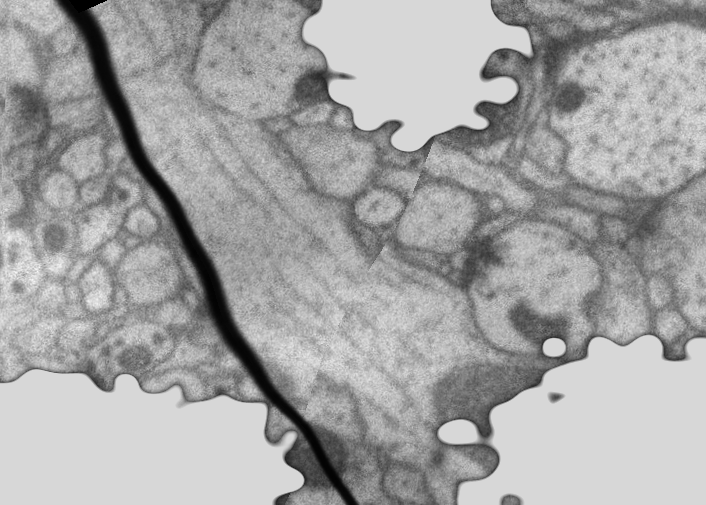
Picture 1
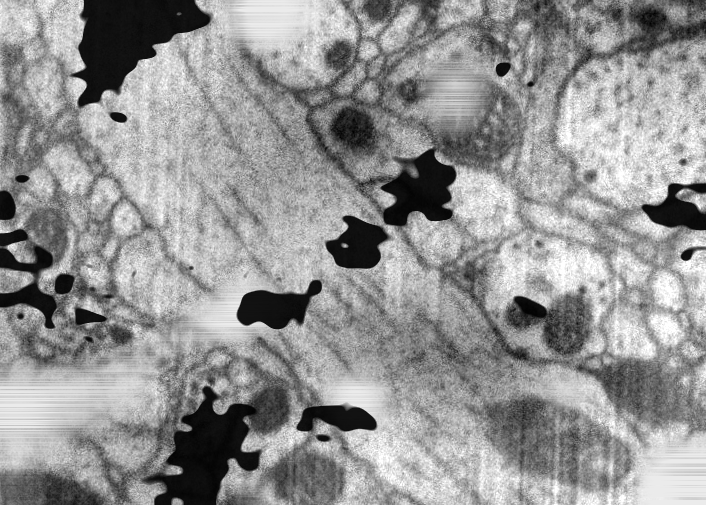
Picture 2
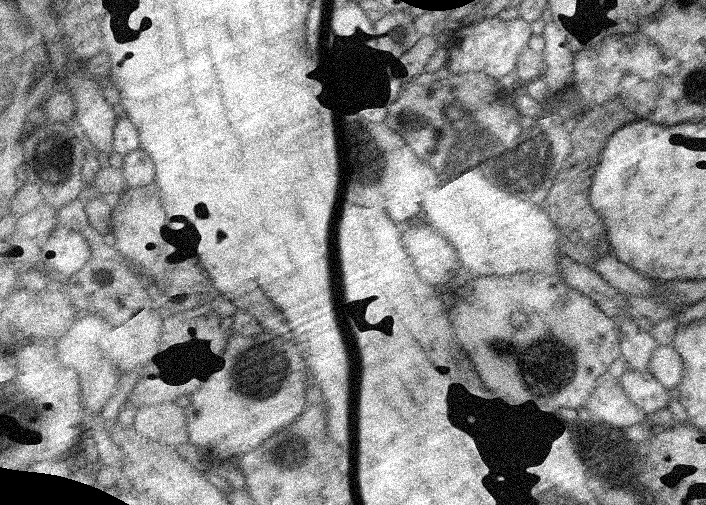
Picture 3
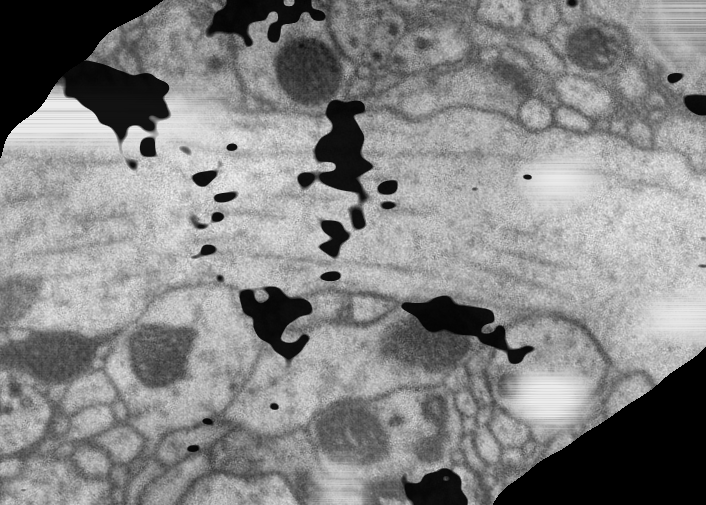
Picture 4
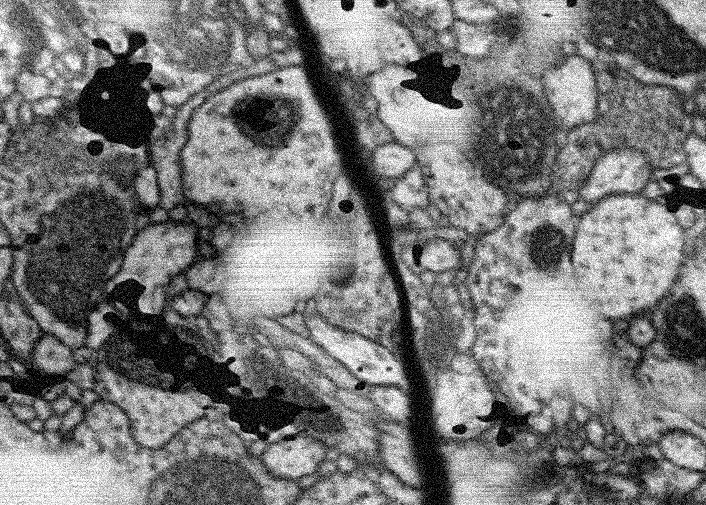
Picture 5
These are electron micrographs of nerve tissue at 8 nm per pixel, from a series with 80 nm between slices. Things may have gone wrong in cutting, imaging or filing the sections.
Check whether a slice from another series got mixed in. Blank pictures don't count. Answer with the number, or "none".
5

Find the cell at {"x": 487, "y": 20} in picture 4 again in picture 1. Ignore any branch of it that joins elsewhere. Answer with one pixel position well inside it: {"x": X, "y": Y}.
{"x": 97, "y": 285}

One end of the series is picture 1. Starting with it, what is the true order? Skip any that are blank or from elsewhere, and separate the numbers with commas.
1, 2, 3, 4

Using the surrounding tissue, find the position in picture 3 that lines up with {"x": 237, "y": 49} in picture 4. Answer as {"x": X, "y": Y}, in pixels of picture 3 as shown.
{"x": 268, "y": 444}

